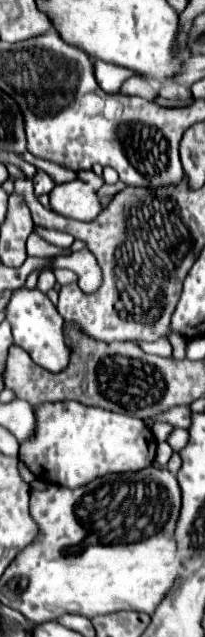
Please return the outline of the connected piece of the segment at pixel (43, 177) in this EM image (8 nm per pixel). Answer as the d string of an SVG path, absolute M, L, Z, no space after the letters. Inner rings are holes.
M40 171L40 181L36 179L36 195L42 195L42 193L50 193L54 187L54 181L48 173Z

